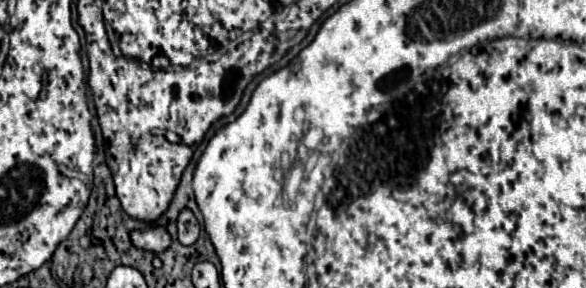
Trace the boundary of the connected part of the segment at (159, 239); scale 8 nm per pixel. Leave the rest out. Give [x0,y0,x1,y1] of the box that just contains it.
[130,225,172,253]

